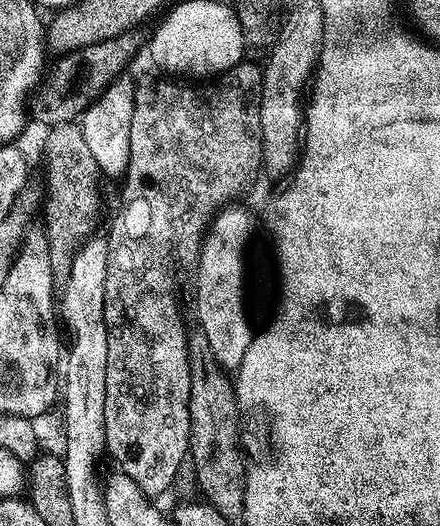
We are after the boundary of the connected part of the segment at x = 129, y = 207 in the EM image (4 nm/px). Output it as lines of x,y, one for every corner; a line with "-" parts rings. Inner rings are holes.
242,61
236,63
235,66
226,71
224,75
216,76
212,81
201,81
198,87
188,87
188,82
174,81
169,77
161,77
165,79
140,79
138,78
135,83
135,101
133,102
133,112
131,113
131,141
129,142
129,163
125,166
125,174
123,176
123,182
125,182
125,195
129,200
121,207
121,212
113,219
113,229
111,233
108,232
107,238
109,240
109,260
107,261
107,285
105,286
105,324
107,325
107,397
105,398
105,404
103,405
103,425
105,426
105,451
107,455
110,455
114,459
116,466
124,474
131,477
132,481
138,485
142,493
148,497
156,497
155,495
161,495
173,482
177,479
177,474
181,471
181,462
186,462
189,454
189,398
191,397
191,367
190,362
190,348
191,348
191,335
185,332
185,319
181,316
181,303
177,300
177,291
173,288
173,274
177,271
177,263
173,260
173,254
184,245
185,239
189,243
194,245
202,242
203,236
208,232
212,222
217,218
219,212
222,209
228,208
232,199
237,199
245,191
245,186
252,181
257,175
257,170
262,170
263,160
261,157
261,121
259,119
259,111
261,109
261,77
263,71
260,66
257,67
253,63
248,61

